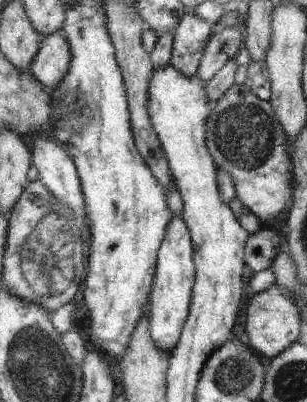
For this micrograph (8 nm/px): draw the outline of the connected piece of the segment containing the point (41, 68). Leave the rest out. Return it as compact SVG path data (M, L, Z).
M64 32L45 38L40 55L32 67L32 74L48 88L58 88L69 76L73 65L71 42Z

